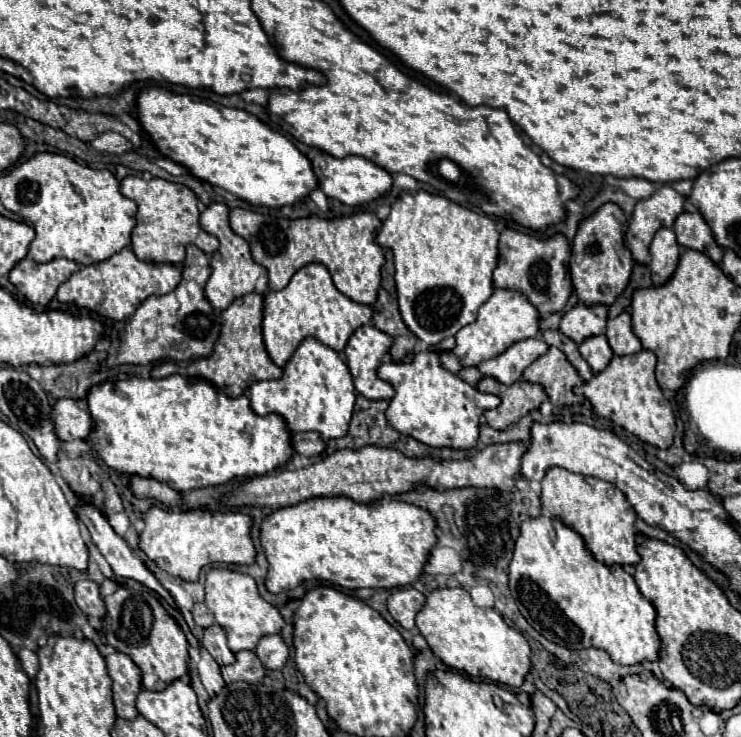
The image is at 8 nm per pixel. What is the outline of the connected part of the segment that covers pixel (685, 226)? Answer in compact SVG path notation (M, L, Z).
M696 211L696 213L680 213L676 217L676 223L674 223L674 233L678 237L678 243L682 247L688 247L688 249L696 249L700 253L706 253L716 265L720 265L722 261L722 247L716 243L714 235L712 235L712 229L708 227L708 223L702 219L702 215Z

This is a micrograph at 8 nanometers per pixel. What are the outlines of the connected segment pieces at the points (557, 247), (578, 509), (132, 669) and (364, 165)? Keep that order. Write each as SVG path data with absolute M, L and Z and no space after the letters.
M504 229L500 233L498 243L498 265L494 269L494 287L522 291L528 297L528 301L538 309L538 313L546 317L550 313L560 311L572 293L568 259L570 259L570 243L560 233L552 237L534 237L528 233Z
M552 467L542 479L540 499L550 515L558 517L584 537L590 553L604 565L636 565L640 561L634 529L636 511L616 485L610 485L608 481L596 477L584 477L562 467Z
M124 653L108 655L106 665L108 665L108 675L114 681L112 691L114 691L116 715L122 719L134 719L138 715L136 697L142 691L140 669Z
M318 155L312 159L312 169L314 175L318 179L318 187L332 199L338 199L346 205L362 205L366 201L378 199L380 195L384 195L390 187L392 187L392 177L388 171L384 171L382 167L374 165L372 161L364 159L364 157L356 157L356 155L348 155L344 159L336 159L332 155Z

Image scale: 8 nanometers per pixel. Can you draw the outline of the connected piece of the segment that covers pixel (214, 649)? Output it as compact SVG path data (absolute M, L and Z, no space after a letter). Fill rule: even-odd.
M212 625L212 627L204 629L202 647L218 661L218 665L234 663L234 653L226 645L226 633L224 633L224 629L220 625Z

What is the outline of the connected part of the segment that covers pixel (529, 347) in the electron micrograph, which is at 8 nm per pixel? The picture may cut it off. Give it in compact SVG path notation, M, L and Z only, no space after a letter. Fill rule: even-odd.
M540 337L524 339L524 341L518 341L512 347L508 347L498 357L478 363L478 371L482 375L498 379L504 385L512 385L522 377L524 369L530 363L534 363L538 357L542 357L546 351L548 351L548 345Z

